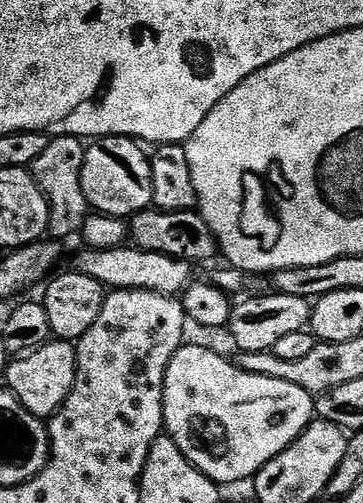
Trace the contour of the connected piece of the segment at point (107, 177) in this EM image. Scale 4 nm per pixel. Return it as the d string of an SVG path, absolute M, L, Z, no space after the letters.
M103 135L87 146L82 166L82 189L87 204L95 212L133 217L151 206L150 155L141 149L143 150L135 140L128 139L125 135Z

